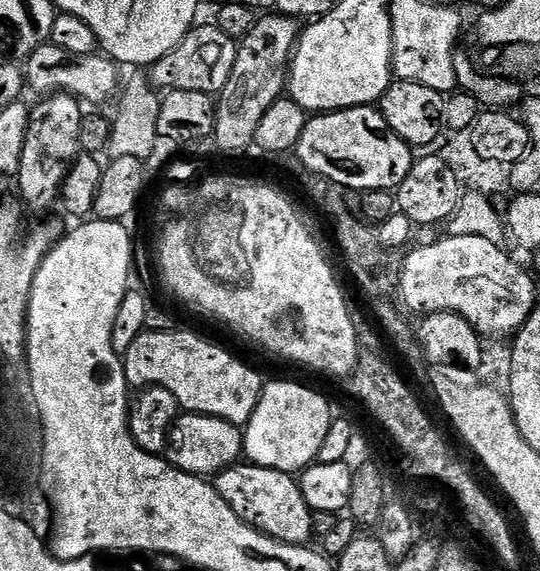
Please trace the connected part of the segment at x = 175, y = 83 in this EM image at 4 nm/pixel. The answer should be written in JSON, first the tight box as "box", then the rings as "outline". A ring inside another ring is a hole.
{"box":[148,25,238,97],"outline":[[[216,25],[201,26],[194,26],[183,37],[183,41],[179,41],[179,45],[167,53],[167,57],[155,61],[148,68],[149,79],[158,92],[190,91],[213,97],[227,85],[231,69],[235,65],[238,44]]]}

